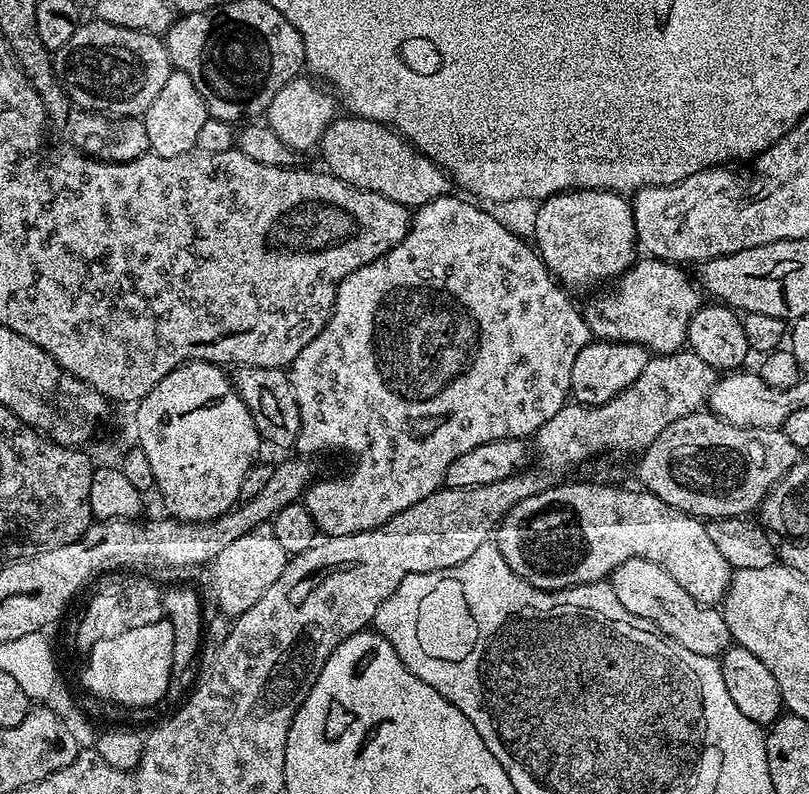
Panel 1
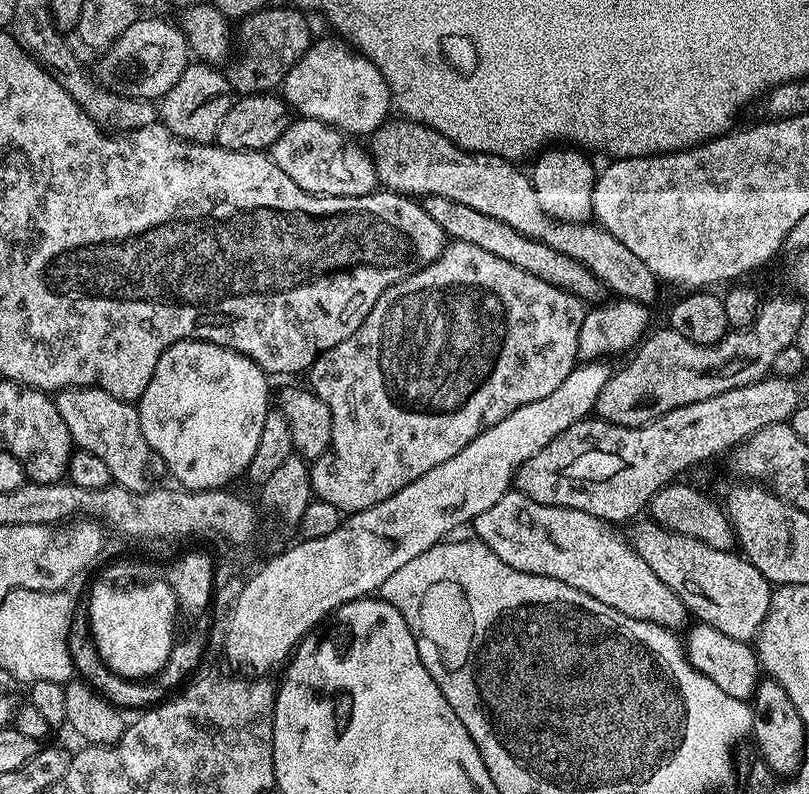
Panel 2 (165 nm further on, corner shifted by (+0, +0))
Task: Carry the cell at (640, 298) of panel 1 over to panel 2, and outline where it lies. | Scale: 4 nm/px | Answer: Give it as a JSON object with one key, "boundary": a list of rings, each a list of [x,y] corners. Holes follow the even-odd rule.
{"boundary":[[[442,195],[425,196],[420,203],[426,210],[426,214],[430,215],[430,218],[433,218],[438,226],[441,226],[447,237],[479,246],[482,250],[497,255],[498,258],[506,258],[506,262],[574,294],[579,300],[600,302],[605,299],[605,284],[593,272],[586,270],[586,266],[582,266],[582,262],[562,254],[554,246],[546,246],[546,242],[538,242],[534,238],[514,230],[514,226],[502,222],[501,219],[491,218],[490,215],[483,214],[482,211],[473,210],[470,206],[463,205],[462,202],[443,198]]]}

